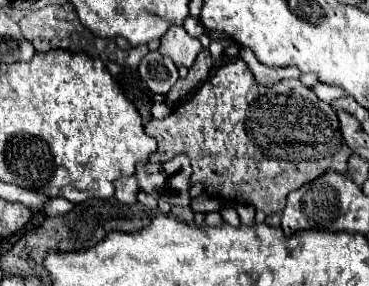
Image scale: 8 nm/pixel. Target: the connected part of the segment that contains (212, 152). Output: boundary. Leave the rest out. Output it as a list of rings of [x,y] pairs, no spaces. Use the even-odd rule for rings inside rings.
[[[240,57],[218,67],[194,97],[172,109],[166,119],[152,119],[146,125],[146,133],[158,141],[158,151],[150,161],[168,161],[178,153],[184,153],[192,163],[192,185],[202,183],[206,193],[230,203],[252,203],[266,215],[280,213],[290,191],[320,177],[324,171],[334,169],[338,173],[346,173],[346,161],[352,155],[340,135],[336,111],[328,103],[320,101],[310,87],[300,79],[288,79],[284,83],[264,87],[262,83],[256,83],[252,71]]]

